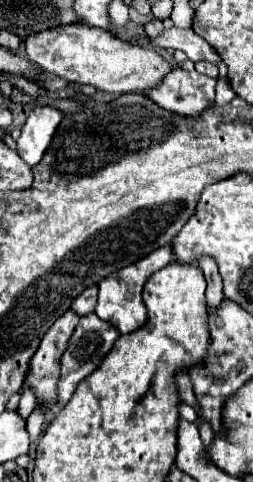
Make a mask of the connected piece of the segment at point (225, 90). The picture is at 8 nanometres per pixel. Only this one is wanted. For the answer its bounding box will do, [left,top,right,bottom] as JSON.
[215,79,236,106]

